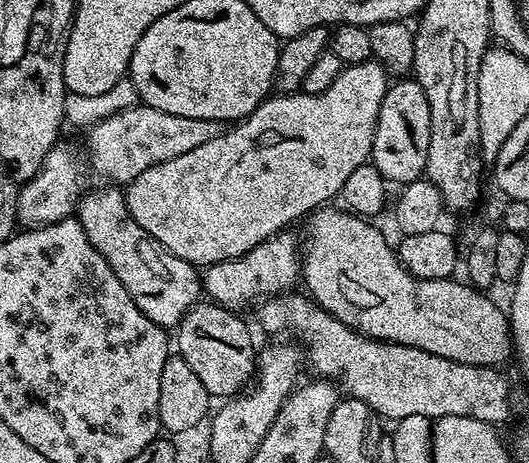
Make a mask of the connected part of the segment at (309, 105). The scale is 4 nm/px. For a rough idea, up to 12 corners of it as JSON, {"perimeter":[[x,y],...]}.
{"perimeter":[[370,59],[142,170],[134,222],[197,266],[335,201],[389,83]]}

